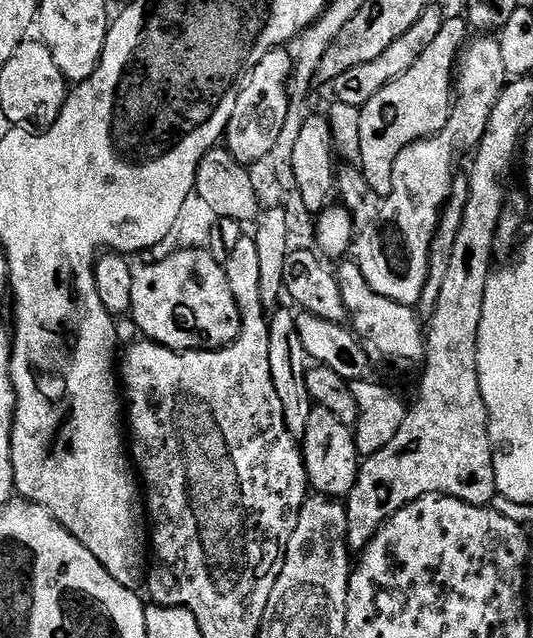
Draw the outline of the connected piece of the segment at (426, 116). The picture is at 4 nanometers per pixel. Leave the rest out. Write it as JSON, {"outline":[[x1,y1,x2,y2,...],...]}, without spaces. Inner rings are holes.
{"outline":[[447,16,442,22,436,40,425,50,412,68,404,71,392,83,388,83,358,113,360,131,360,170,366,177,369,192,385,199,392,191,392,167,404,147,425,137,436,135,448,123,452,90,456,85,456,66,460,54,467,44,465,16]]}

